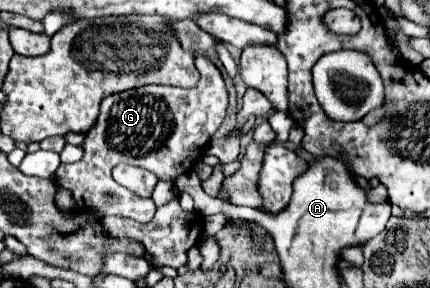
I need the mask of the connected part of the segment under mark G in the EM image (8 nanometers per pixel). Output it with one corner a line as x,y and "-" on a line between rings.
197,55
195,65
201,79
193,89
145,85
103,99
101,115
83,143
83,159
71,165
61,163
53,177
57,185
73,193
79,209
95,209
101,217
119,215
139,223
149,223
153,219
155,203
117,185
111,177
111,169
119,163
141,165
157,173
159,179
173,183
193,167
193,159
203,153
203,147
223,123
229,97
219,69
205,55

